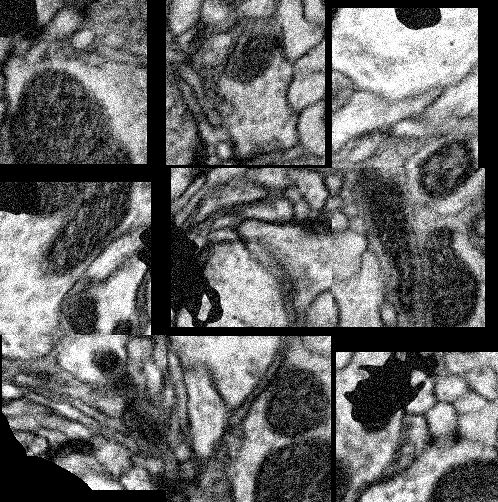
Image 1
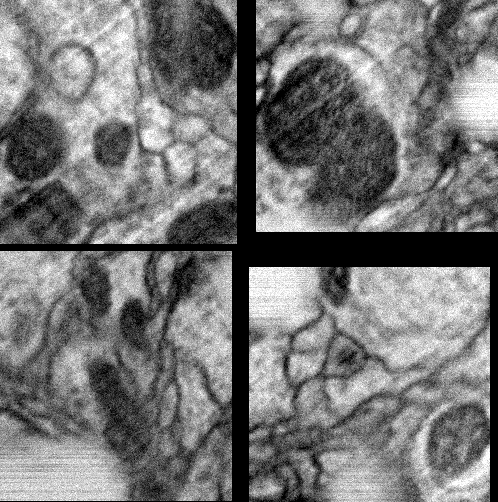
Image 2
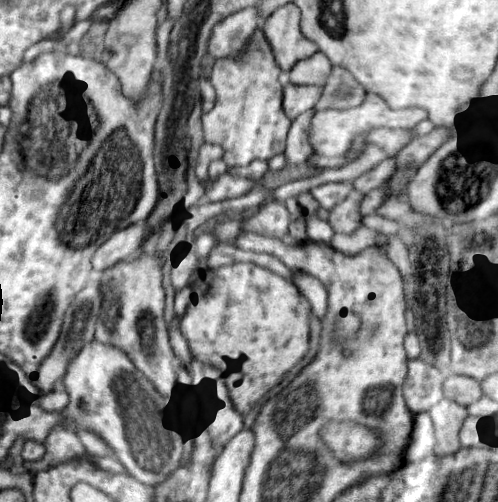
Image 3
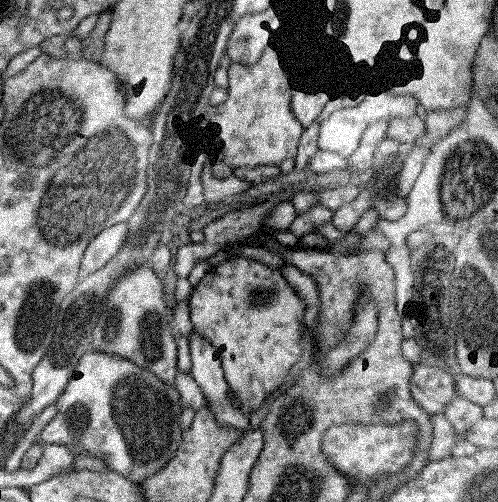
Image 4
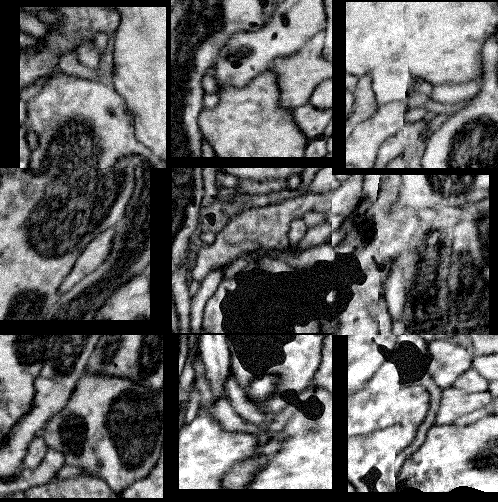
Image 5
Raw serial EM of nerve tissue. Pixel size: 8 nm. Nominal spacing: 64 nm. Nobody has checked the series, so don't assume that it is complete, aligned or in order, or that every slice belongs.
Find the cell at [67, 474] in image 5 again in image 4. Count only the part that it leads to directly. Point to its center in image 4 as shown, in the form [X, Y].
[84, 463]

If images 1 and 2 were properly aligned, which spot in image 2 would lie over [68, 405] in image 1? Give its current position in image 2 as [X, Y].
[51, 420]

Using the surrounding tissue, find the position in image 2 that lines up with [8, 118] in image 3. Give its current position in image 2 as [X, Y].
[261, 99]

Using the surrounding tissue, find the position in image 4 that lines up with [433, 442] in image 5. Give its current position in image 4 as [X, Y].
[435, 476]

